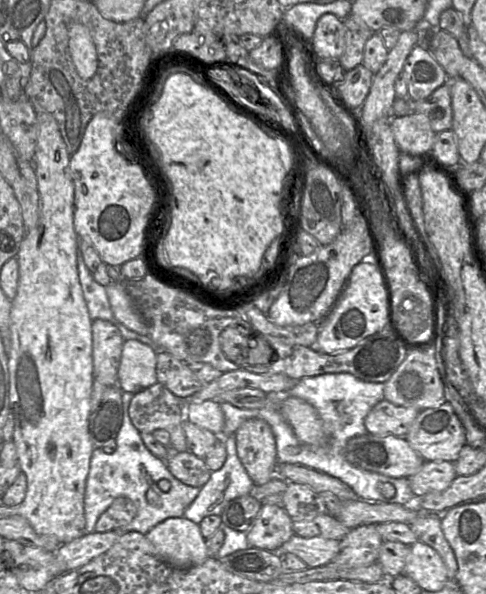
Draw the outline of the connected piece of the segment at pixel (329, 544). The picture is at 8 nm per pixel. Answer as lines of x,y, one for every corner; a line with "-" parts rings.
294,534
273,552
283,558
286,554
298,556
308,567
321,567
335,560
340,550
340,540
323,537
303,538

